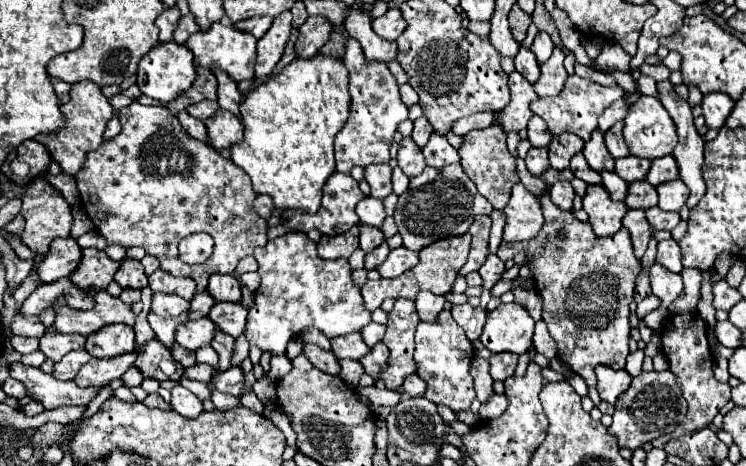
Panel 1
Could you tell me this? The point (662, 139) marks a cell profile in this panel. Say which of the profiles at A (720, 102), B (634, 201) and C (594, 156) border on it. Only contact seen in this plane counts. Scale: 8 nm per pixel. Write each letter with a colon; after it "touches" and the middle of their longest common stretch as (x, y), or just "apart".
A: apart
B: apart
C: apart

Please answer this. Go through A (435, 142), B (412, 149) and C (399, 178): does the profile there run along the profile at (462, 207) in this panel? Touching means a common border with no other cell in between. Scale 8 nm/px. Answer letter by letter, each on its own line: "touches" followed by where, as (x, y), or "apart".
A: touches (442, 167)
B: touches (418, 174)
C: touches (407, 188)

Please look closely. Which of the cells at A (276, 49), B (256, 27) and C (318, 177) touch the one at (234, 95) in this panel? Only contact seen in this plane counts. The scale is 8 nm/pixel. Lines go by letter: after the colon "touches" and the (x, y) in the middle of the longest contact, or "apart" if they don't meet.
A: apart
B: apart
C: touches (238, 107)

